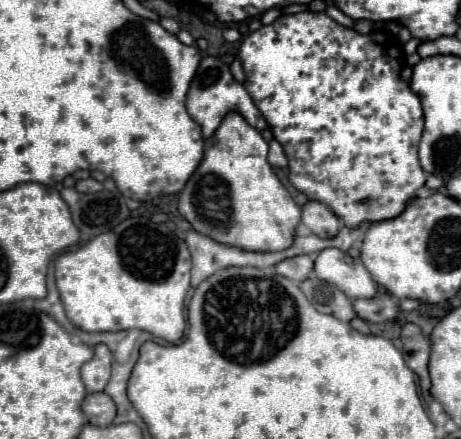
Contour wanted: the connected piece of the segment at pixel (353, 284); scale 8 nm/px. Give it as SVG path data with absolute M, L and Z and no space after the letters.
M324 249L316 257L314 273L344 291L350 299L374 299L380 285L372 279L366 267L340 249Z

